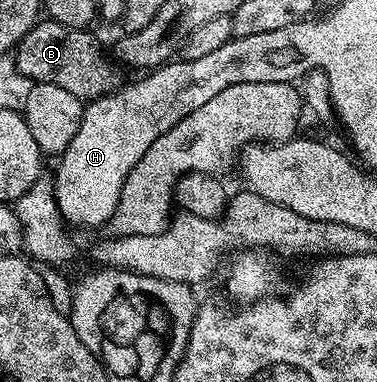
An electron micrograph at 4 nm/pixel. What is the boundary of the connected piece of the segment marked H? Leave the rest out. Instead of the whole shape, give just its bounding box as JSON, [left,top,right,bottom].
[54,17,321,227]

